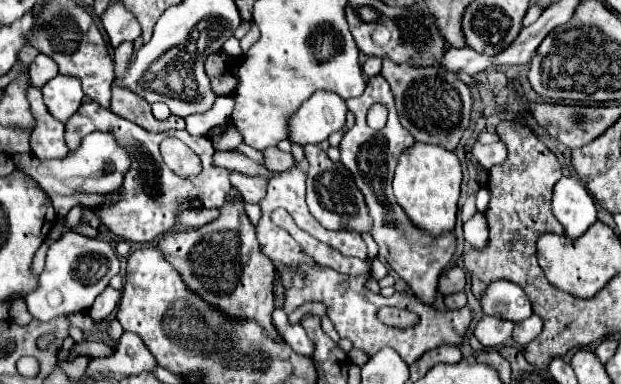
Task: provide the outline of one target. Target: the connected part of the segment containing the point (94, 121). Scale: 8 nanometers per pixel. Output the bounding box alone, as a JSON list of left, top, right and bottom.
[66,100,232,242]

